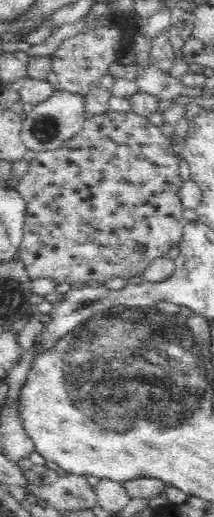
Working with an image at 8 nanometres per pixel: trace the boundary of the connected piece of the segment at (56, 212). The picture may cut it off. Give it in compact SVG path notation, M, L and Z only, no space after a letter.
M132 109L128 112L108 110L88 117L84 122L83 130L76 136L68 138L60 148L37 151L36 156L29 162L26 174L19 180L17 185L17 191L26 199L27 215L23 241L16 259L25 267L30 280L52 278L52 281L57 284L62 282L68 284L74 282L99 284L116 277L129 279L132 276L141 276L142 272L145 272L154 260L166 256L171 248L178 247L183 237L185 224L188 221L184 217L185 206L182 204L179 193L184 180L180 177L178 171L179 160L172 151L170 141L160 127L150 123L149 118L136 114Z

